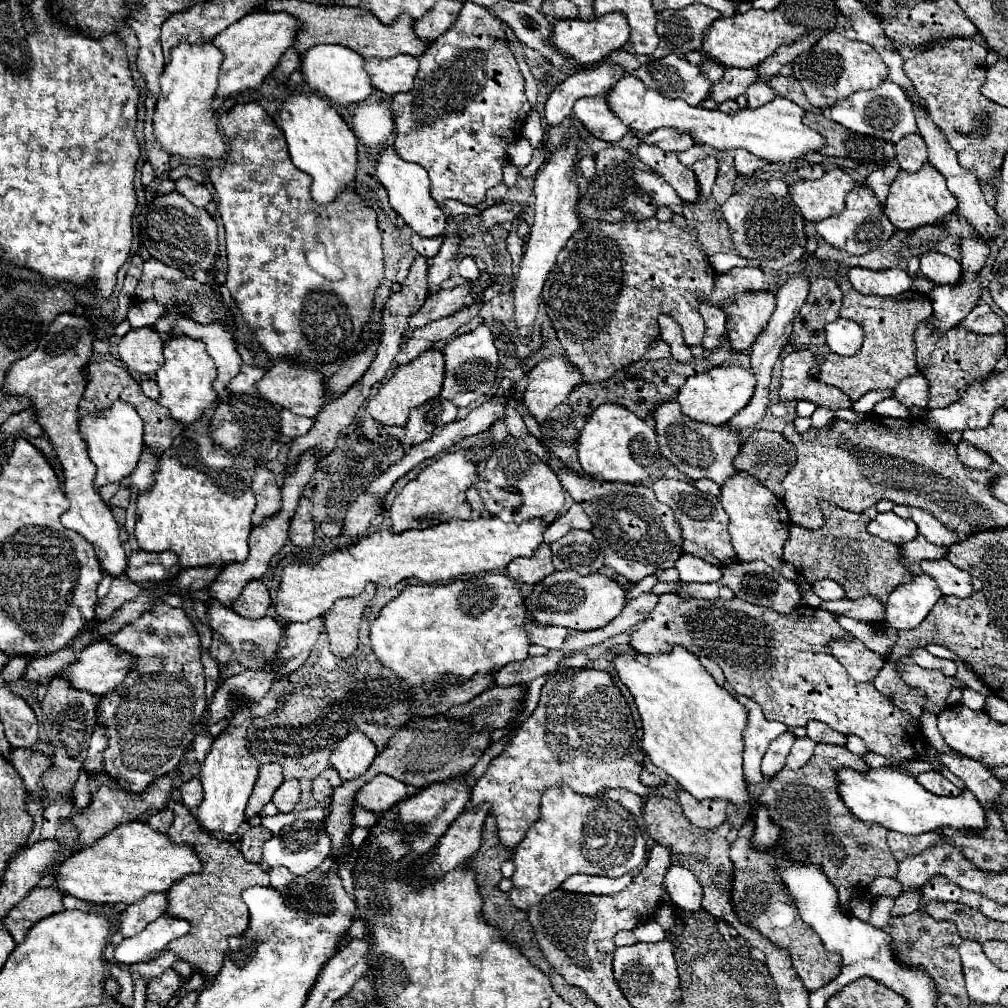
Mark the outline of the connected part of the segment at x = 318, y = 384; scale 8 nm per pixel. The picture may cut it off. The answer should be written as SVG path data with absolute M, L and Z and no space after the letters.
M280 360L276 366L272 366L264 378L256 384L256 390L262 398L266 398L270 404L278 404L294 414L300 416L316 416L322 406L326 404L324 400L324 380L316 370L310 370L306 366L288 362L288 360Z

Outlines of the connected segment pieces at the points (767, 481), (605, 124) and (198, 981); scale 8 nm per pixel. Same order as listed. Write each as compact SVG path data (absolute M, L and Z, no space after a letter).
M756 430L742 444L740 454L734 458L734 468L738 472L748 472L756 476L778 498L784 498L782 478L796 462L794 446L778 432Z
M604 94L580 98L574 104L574 114L592 136L604 142L618 142L628 132L628 126L622 124L608 108Z
M194 972L194 976L186 984L182 984L182 988L178 990L178 998L182 998L188 990L202 990L202 988L204 988L204 978Z

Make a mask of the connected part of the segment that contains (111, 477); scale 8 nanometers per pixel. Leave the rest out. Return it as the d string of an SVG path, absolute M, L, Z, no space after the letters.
M114 402L102 416L84 416L80 420L80 434L88 446L88 456L96 464L98 472L94 476L94 486L102 488L106 484L120 482L122 478L128 478L142 454L144 442L142 442L142 420L134 412L130 404L124 402Z

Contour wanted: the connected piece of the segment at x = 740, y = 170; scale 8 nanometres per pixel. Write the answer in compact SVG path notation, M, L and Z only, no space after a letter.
M734 150L734 166L736 166L736 174L750 176L756 170L760 170L762 166L766 166L766 162L752 156L748 150Z

